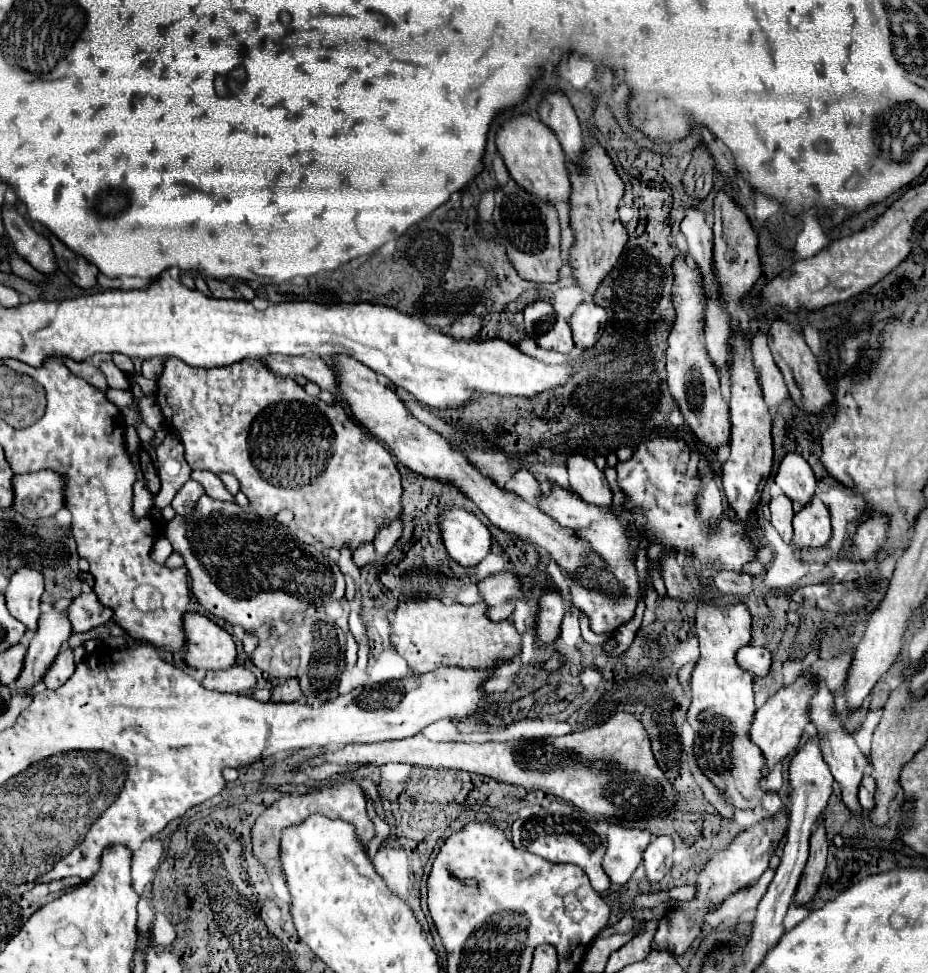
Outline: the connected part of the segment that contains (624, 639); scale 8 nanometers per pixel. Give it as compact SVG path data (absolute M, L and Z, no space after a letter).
M639 601L633 621L629 621L627 625L621 625L619 629L615 629L615 631L613 631L613 641L615 641L617 645L615 645L613 649L611 649L609 645L603 645L603 649L605 649L611 657L621 657L621 655L629 649L629 645L633 643L633 639L635 639L635 635L637 635L639 627L641 627L643 611L645 611L645 603L644 601Z

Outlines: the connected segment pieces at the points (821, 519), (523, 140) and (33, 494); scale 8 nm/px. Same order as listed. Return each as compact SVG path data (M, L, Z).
M817 495L811 497L811 501L795 513L793 527L795 527L795 535L791 545L795 551L807 547L813 549L825 547L831 539L831 521L825 503Z
M519 113L501 123L495 135L497 149L509 169L509 175L525 187L529 193L533 193L539 199L545 201L565 201L569 199L571 185L567 177L567 167L565 167L565 153L551 129L543 125L539 119L531 117L529 113Z
M37 471L13 477L13 507L27 519L51 517L65 507L65 477L55 471Z

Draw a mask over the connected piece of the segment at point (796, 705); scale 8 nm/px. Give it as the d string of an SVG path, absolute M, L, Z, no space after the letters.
M815 671L803 673L791 685L783 685L755 713L755 719L753 719L753 725L751 725L751 739L763 751L763 755L767 759L767 769L777 765L783 757L787 757L789 753L793 753L799 747L801 735L803 735L805 727L811 723L807 709L809 709L809 701L811 701L811 697L815 693L815 675L813 673Z

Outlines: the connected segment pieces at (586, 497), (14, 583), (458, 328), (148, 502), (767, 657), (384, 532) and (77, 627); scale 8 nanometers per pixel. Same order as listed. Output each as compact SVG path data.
M571 453L567 457L567 471L571 489L575 489L575 493L583 497L583 501L603 509L611 509L613 493L609 489L605 475L597 469L593 459L581 453Z
M19 567L3 591L7 599L7 609L15 619L19 619L27 629L37 629L39 621L39 599L43 595L43 573L29 569L29 567Z
M465 315L459 319L459 323L453 323L447 331L447 335L457 337L457 339L471 339L479 333L481 329L481 319L473 317L473 315Z
M139 479L139 481L135 483L135 487L133 487L133 515L135 515L137 519L145 517L151 505L153 505L153 495L145 489L143 479Z
M747 645L739 649L737 653L737 663L751 675L767 675L771 667L771 653L765 647L753 647Z
M389 521L387 525L383 525L373 539L373 545L375 545L377 553L385 555L395 545L399 535L401 535L401 523L399 521Z
M91 591L91 593L81 593L71 601L67 609L67 617L73 625L73 631L81 633L97 625L105 625L113 617L113 611L99 601L95 591Z

